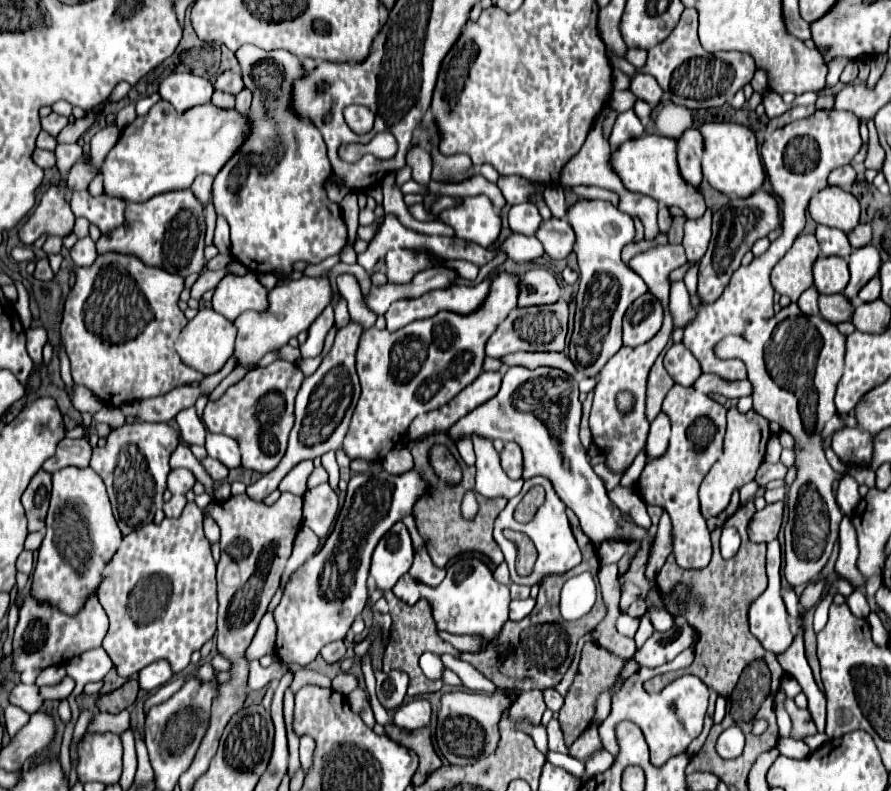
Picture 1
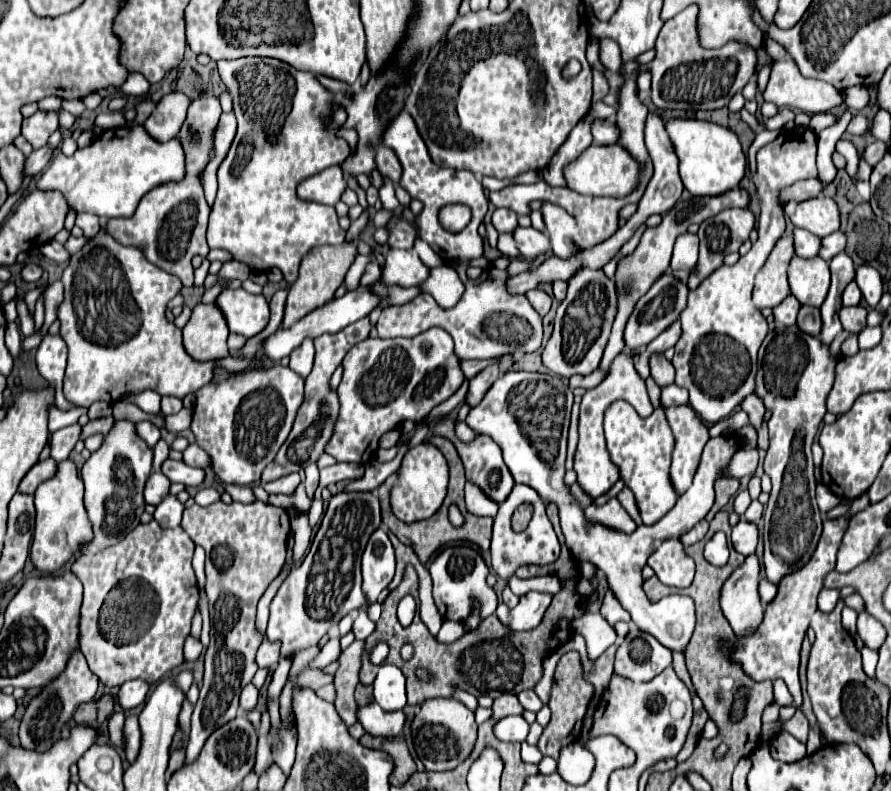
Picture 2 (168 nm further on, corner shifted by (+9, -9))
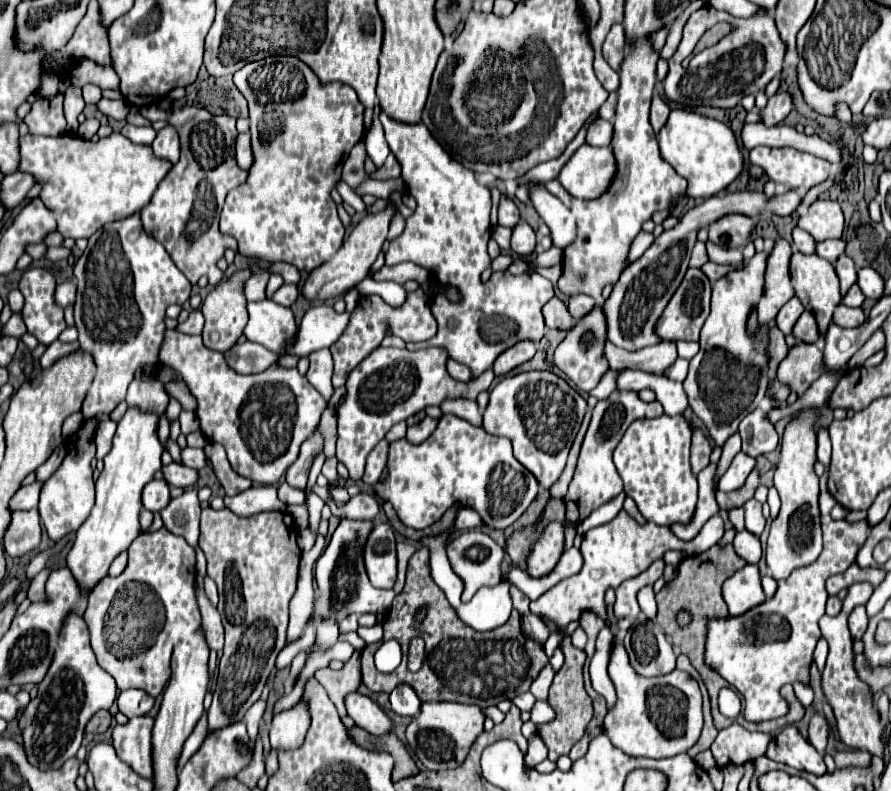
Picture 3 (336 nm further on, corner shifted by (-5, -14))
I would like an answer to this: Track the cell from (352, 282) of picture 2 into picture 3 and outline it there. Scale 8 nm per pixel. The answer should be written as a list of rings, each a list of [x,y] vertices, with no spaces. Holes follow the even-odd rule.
[[[406,261],[406,263],[392,265],[392,267],[384,265],[376,273],[372,273],[372,279],[374,281],[386,281],[386,279],[390,279],[390,281],[396,281],[396,283],[406,283],[408,279],[416,279],[422,285],[424,281],[430,279],[430,273],[424,267]]]

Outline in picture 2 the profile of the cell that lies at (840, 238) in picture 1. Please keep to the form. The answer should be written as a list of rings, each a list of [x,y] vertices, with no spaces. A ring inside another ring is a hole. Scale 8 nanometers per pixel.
[[[794,228],[794,254],[800,258],[812,258],[818,256],[820,250],[820,238],[810,234],[808,230]]]

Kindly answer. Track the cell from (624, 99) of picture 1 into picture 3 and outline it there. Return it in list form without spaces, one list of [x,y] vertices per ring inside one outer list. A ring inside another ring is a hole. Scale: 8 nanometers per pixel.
[[[608,95],[606,103],[598,109],[598,115],[602,119],[606,119],[606,121],[612,121],[614,119],[614,115],[616,115],[616,95]]]

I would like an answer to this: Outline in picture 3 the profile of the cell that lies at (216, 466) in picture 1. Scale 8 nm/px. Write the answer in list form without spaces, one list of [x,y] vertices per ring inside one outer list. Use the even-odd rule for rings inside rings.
[[[170,463],[166,467],[162,467],[164,471],[164,479],[172,485],[172,487],[194,487],[198,481],[198,471],[186,465],[178,465],[178,463]]]

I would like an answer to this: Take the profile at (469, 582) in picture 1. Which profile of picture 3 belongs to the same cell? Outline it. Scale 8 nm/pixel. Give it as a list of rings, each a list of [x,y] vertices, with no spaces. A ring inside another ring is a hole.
[[[480,531],[460,533],[448,543],[446,553],[448,553],[448,559],[450,559],[450,565],[452,565],[454,573],[464,583],[464,591],[462,591],[462,601],[464,603],[468,603],[478,589],[494,587],[494,585],[500,583],[500,577],[502,577],[500,565],[502,565],[502,559],[504,559],[504,551],[486,533],[480,533]]]

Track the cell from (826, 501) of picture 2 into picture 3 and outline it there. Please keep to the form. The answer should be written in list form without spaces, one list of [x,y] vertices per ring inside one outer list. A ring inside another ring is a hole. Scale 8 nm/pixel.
[[[823,476],[820,477],[820,511],[822,511],[822,523],[828,523],[828,521],[832,521],[832,517],[830,517],[830,511],[832,511],[832,507],[836,505],[836,499],[830,495],[830,491],[828,491],[827,487],[828,477],[824,479]]]

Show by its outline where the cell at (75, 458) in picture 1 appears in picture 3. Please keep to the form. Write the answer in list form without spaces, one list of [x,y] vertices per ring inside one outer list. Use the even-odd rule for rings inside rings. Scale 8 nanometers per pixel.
[[[34,481],[30,485],[24,485],[18,495],[14,495],[14,503],[10,505],[12,511],[16,509],[36,509],[38,507],[38,499],[40,499],[40,491],[42,491],[42,481]]]

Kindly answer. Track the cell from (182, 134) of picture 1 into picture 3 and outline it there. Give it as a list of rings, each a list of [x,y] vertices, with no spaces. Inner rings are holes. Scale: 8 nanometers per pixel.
[[[112,133],[110,137],[104,137],[98,143],[80,137],[68,137],[68,135],[62,135],[58,139],[26,135],[20,137],[20,155],[22,155],[20,171],[28,171],[36,177],[36,181],[44,183],[40,191],[40,199],[44,201],[46,207],[56,211],[58,231],[64,237],[72,237],[72,239],[90,237],[110,221],[126,219],[134,213],[140,213],[150,203],[158,183],[172,169],[172,163],[166,159],[158,159],[150,145],[134,145],[130,139],[126,139],[120,133]]]

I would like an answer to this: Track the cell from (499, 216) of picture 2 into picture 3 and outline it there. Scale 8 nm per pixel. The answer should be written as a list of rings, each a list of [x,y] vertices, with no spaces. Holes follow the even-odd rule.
[[[502,197],[500,209],[498,209],[498,223],[500,223],[502,227],[514,229],[514,223],[518,223],[518,221],[520,221],[520,211],[518,211],[518,207],[516,207],[510,199]]]

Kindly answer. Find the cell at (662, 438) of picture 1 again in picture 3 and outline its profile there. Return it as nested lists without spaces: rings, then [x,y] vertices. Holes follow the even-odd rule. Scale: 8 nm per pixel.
[[[682,415],[632,421],[614,449],[614,465],[624,481],[626,495],[636,501],[648,521],[668,527],[678,521],[686,523],[694,513],[698,483],[690,471],[690,423]]]

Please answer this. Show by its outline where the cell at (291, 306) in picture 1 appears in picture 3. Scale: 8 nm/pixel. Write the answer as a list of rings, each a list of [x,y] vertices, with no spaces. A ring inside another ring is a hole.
[[[388,203],[388,207],[376,215],[368,215],[364,217],[356,227],[354,231],[350,233],[350,237],[344,239],[344,245],[334,253],[334,257],[326,263],[322,263],[320,267],[316,267],[304,287],[302,287],[302,295],[306,299],[320,299],[320,301],[326,301],[326,299],[334,299],[338,295],[344,295],[348,289],[352,289],[354,285],[358,285],[360,281],[364,281],[368,275],[370,275],[370,269],[378,257],[378,253],[382,251],[382,245],[386,241],[386,235],[388,235],[388,225],[390,225],[390,219],[394,215],[394,205]]]

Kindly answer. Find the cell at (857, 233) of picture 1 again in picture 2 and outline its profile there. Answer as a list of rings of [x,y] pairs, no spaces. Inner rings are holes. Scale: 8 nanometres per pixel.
[[[834,232],[828,238],[822,238],[820,242],[822,242],[822,246],[820,246],[818,256],[824,258],[826,262],[830,262],[836,254],[840,254],[846,248],[846,236],[842,232]]]

